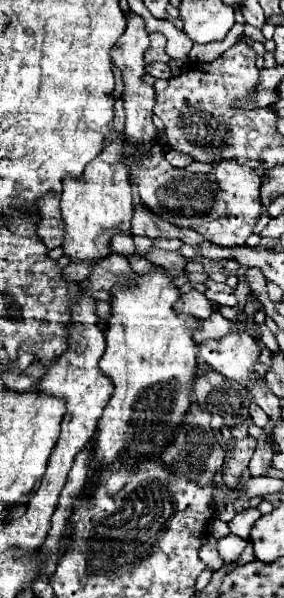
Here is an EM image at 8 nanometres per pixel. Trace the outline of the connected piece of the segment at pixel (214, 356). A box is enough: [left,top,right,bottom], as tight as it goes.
[200,306,260,386]

